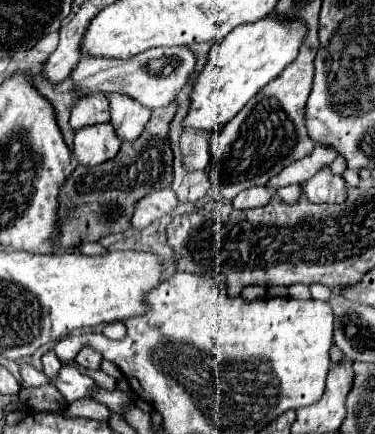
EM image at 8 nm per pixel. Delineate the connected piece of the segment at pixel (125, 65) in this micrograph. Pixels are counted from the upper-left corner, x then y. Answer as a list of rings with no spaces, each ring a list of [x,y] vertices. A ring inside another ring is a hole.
[[[187,46],[167,48],[167,50],[147,50],[143,54],[135,54],[135,58],[81,58],[79,66],[73,70],[71,80],[77,96],[89,92],[121,92],[129,94],[137,102],[147,108],[161,108],[175,100],[175,96],[189,82],[197,64],[197,56]]]

